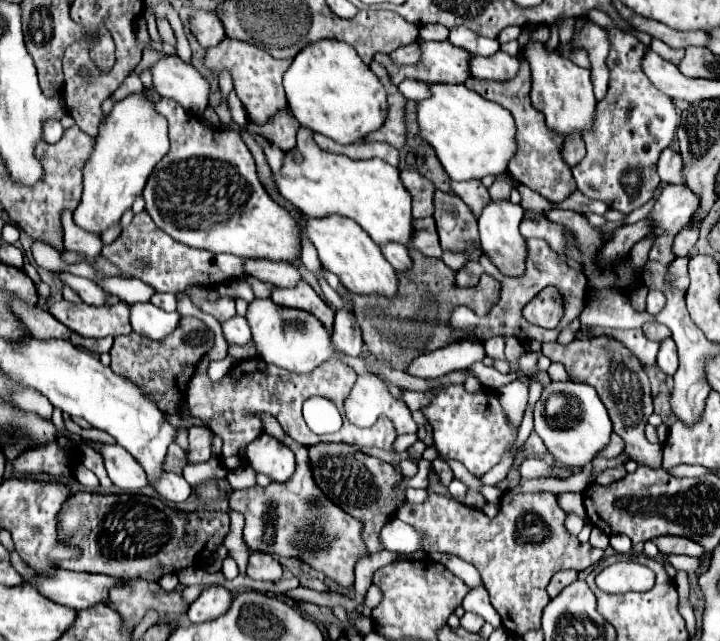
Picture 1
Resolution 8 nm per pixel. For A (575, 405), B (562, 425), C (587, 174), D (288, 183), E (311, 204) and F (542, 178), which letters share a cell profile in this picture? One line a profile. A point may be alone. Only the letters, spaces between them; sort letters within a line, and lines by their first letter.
A B
C
D E
F

